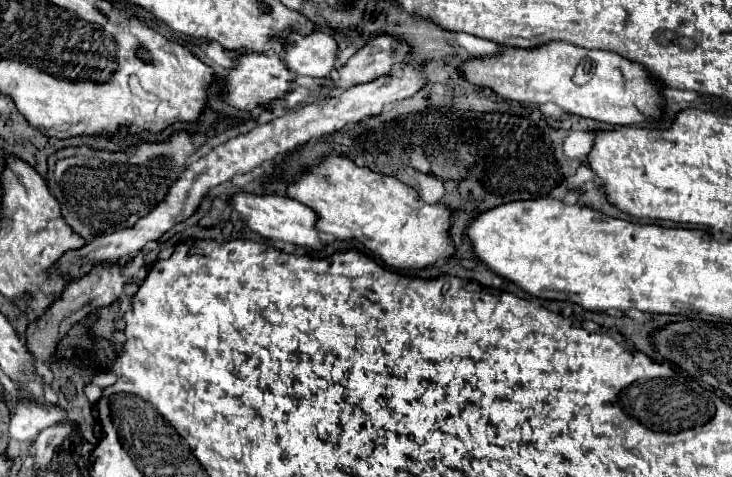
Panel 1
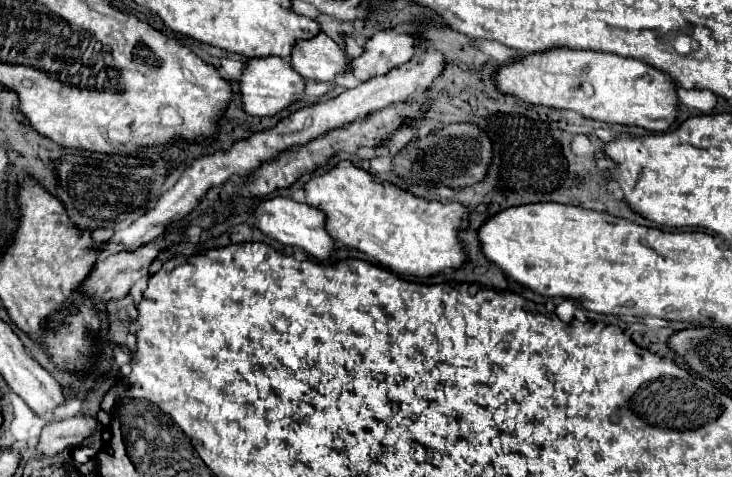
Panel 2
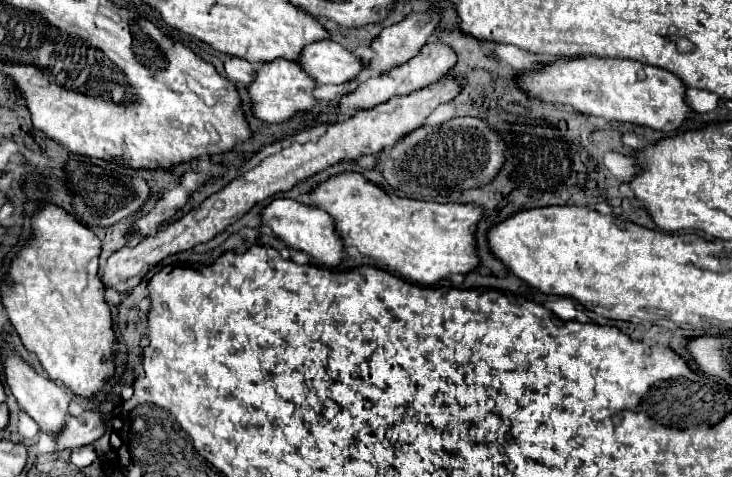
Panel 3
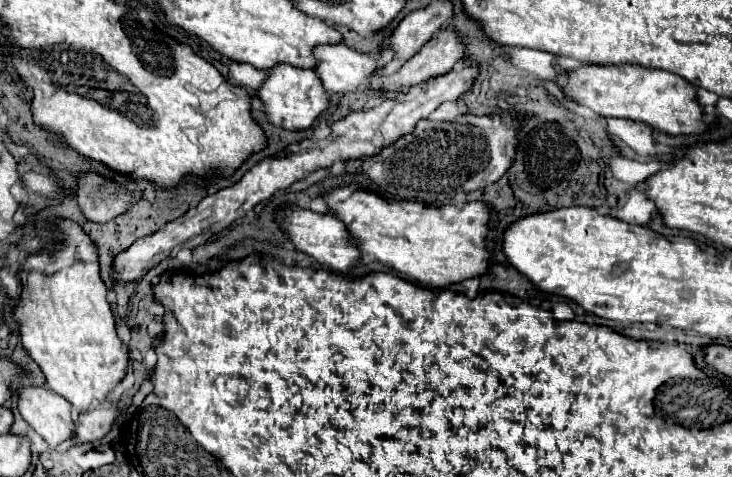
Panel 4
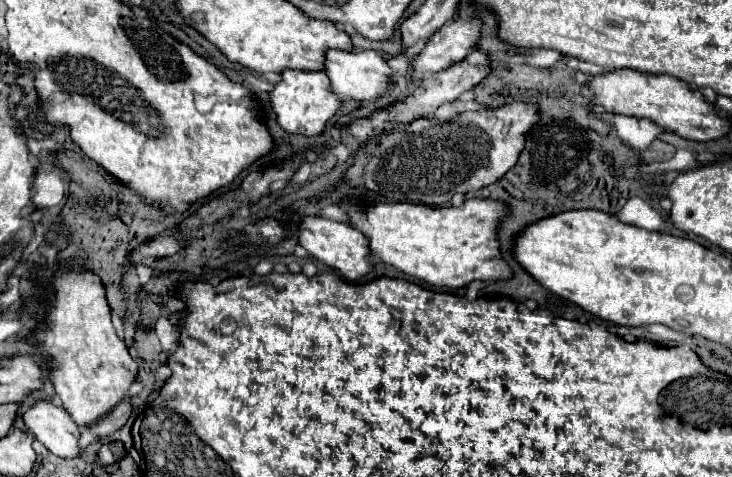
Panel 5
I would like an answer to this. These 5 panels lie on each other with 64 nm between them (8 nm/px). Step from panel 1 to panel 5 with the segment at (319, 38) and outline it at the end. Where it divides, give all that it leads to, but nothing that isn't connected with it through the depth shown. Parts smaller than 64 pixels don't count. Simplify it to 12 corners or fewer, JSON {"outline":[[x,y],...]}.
{"outline":[[328,50],[338,98],[378,98],[396,82],[380,52]]}

